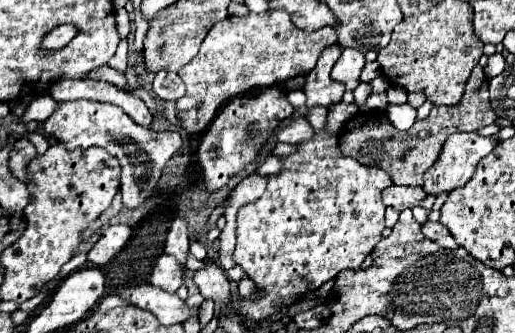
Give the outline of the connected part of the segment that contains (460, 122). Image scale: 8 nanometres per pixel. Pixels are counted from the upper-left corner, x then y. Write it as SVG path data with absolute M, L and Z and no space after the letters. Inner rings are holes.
M477 65L471 71L471 77L467 81L465 93L461 97L461 101L457 105L451 107L433 107L433 111L429 113L427 119L423 121L415 121L415 125L407 131L407 133L399 133L385 115L377 115L377 111L373 113L363 113L361 117L355 115L341 133L339 145L345 157L353 157L363 165L375 165L385 169L393 183L399 185L421 185L423 181L423 173L437 161L441 147L445 143L445 139L451 133L457 131L475 131L483 125L491 125L495 121L495 113L491 109L491 99L489 99L489 83L487 77L483 73L483 67Z

